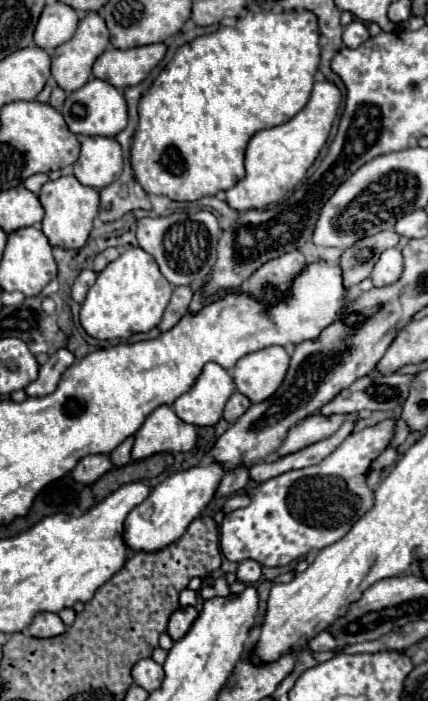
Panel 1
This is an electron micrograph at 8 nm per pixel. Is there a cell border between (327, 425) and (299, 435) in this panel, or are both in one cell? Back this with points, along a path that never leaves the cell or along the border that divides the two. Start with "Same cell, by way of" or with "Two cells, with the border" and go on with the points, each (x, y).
Same cell, by way of (313, 428)

